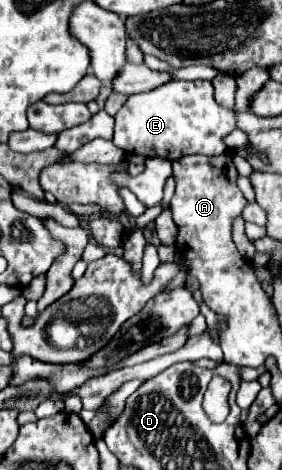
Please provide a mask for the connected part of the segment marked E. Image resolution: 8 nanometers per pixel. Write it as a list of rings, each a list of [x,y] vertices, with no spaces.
[[[170,81],[158,89],[152,89],[148,93],[128,95],[128,101],[122,105],[122,109],[116,113],[116,125],[114,125],[114,145],[136,153],[142,157],[164,157],[168,161],[206,153],[206,155],[218,155],[224,153],[224,135],[232,133],[236,129],[236,111],[226,109],[214,101],[214,87],[212,81]]]

